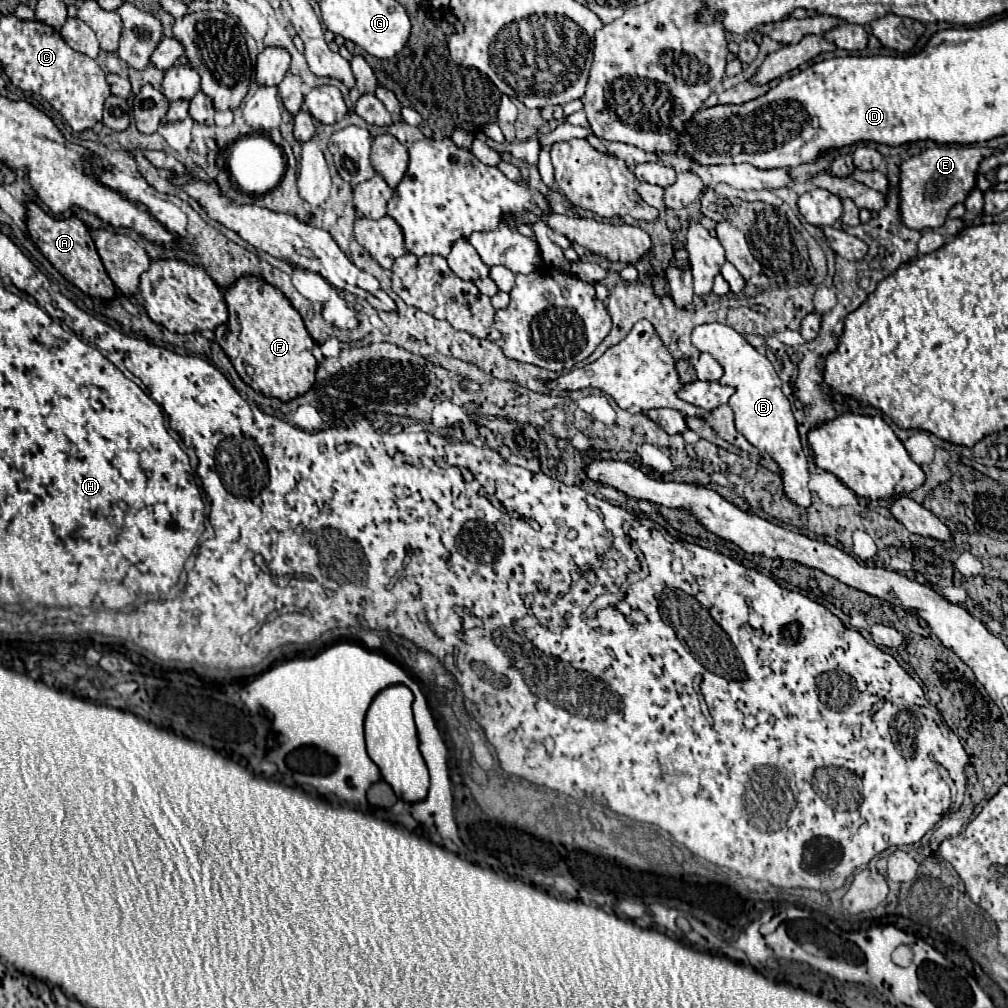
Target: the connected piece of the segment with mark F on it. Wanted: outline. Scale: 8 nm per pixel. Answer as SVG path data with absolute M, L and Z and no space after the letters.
M241 277L235 285L231 285L225 291L225 303L229 311L229 321L215 329L215 337L225 355L229 357L229 361L233 363L239 377L255 391L267 397L277 397L279 401L291 401L307 393L315 383L317 371L317 361L311 353L315 343L307 333L301 315L293 309L289 299L277 287L265 283L261 277Z

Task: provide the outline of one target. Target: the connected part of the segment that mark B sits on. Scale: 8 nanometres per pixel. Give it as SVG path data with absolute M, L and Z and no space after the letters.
M707 323L693 329L691 337L693 345L699 351L709 353L721 367L723 377L719 379L721 385L735 387L735 393L729 399L729 407L735 413L735 427L737 431L759 451L765 451L781 469L783 491L789 501L799 507L811 505L811 493L807 487L809 471L807 471L807 457L801 447L801 439L797 433L797 423L791 413L789 399L781 391L781 379L775 373L771 361L757 353L743 335L739 335L729 325L721 323Z

